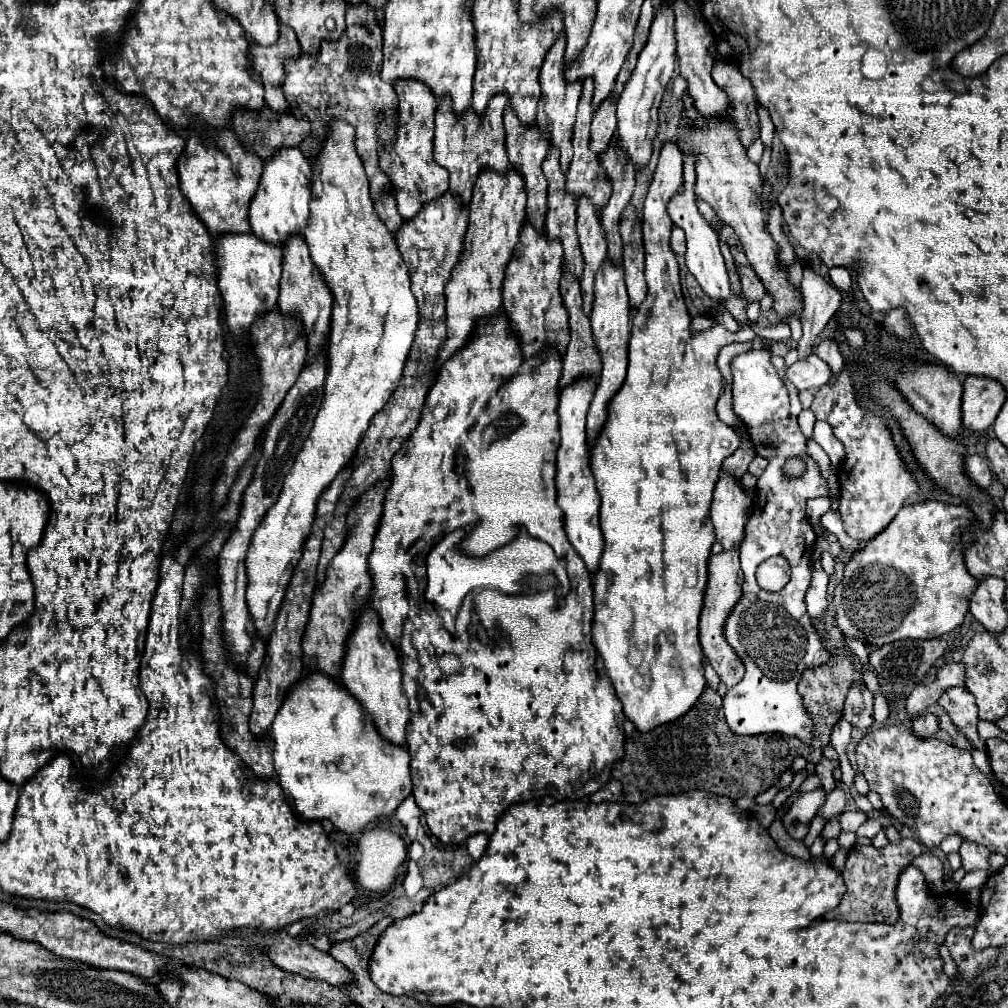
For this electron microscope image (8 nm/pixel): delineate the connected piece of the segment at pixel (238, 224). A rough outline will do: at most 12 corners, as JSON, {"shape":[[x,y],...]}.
{"shape":[[189,135],[181,191],[213,235],[251,233],[263,161]]}

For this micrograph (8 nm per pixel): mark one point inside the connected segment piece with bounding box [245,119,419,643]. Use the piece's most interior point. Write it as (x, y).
(374, 319)

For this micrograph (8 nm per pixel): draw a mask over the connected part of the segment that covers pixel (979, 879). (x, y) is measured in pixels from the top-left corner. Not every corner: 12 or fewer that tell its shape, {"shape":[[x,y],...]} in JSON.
{"shape":[[971,871],[959,883],[961,891],[981,887],[987,881],[985,871]]}

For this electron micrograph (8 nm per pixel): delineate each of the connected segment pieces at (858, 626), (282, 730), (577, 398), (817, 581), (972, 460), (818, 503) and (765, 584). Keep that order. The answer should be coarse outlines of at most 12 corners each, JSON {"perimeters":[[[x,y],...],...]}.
{"perimeters":[[[963,503],[903,505],[835,585],[875,649],[959,627]],[[323,675],[271,725],[287,803],[357,833],[413,791],[409,753]],[[581,379],[559,397],[557,505],[569,543],[595,575],[603,553],[599,493]],[[821,559],[811,563],[811,585],[805,595],[813,619],[827,609],[829,575]],[[981,455],[965,457],[965,473],[983,489],[991,485],[989,461]],[[831,497],[807,499],[807,517],[815,525],[831,507]],[[783,555],[763,561],[757,583],[765,591],[781,591],[791,577]]]}

